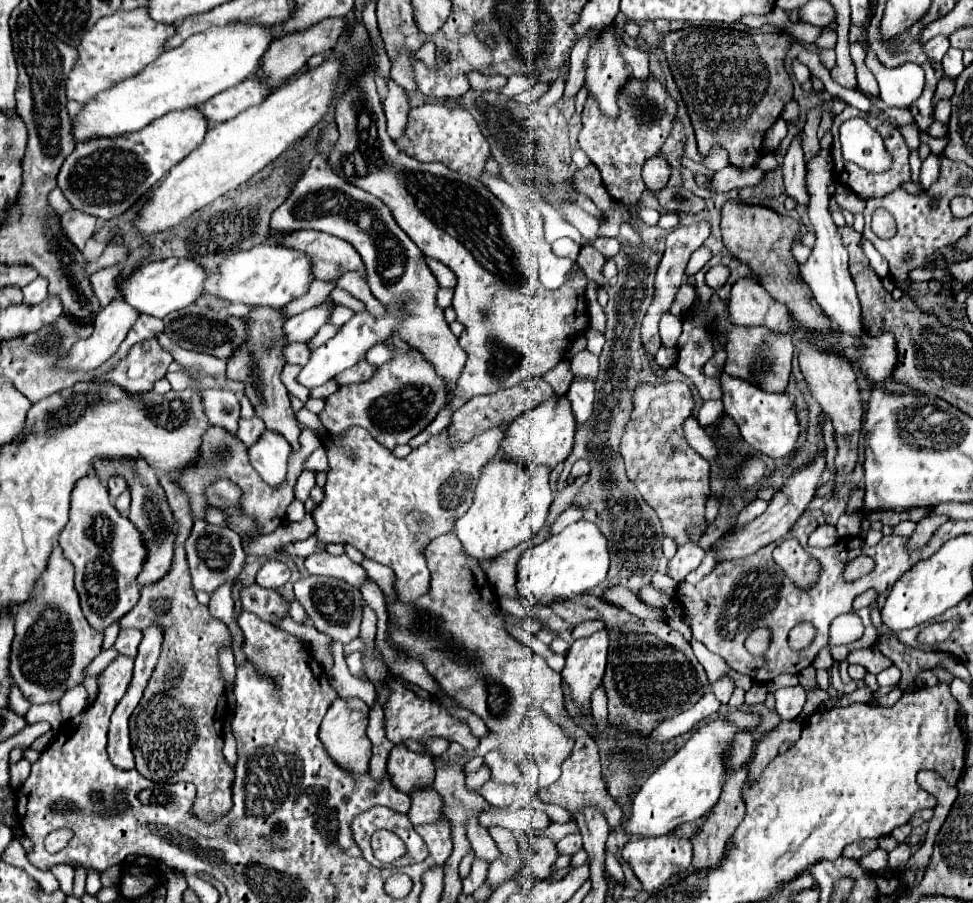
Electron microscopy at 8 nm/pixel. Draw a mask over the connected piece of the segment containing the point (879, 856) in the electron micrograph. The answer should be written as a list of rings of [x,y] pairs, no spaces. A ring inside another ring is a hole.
[[[876,848],[874,852],[866,854],[864,858],[858,860],[866,870],[876,870],[878,874],[892,874],[890,868],[888,868],[888,852],[882,850],[882,848]]]

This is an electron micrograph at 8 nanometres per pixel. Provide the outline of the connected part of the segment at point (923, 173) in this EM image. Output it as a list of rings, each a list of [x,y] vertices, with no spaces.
[[[930,154],[926,160],[922,161],[922,168],[920,168],[920,186],[922,188],[930,188],[940,176],[940,160],[938,156]]]

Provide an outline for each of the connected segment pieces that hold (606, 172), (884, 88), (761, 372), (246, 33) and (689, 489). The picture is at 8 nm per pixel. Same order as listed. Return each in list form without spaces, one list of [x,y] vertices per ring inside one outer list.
[[[648,74],[646,80],[628,78],[628,86],[620,90],[620,114],[616,118],[604,118],[596,98],[586,98],[582,112],[582,130],[578,134],[578,144],[592,158],[602,174],[608,194],[628,206],[636,206],[644,192],[650,192],[642,180],[642,166],[648,158],[656,156],[672,132],[676,122],[678,104],[670,92]]]
[[[868,52],[866,66],[874,72],[878,86],[880,86],[880,98],[886,104],[908,108],[922,94],[924,70],[918,64],[904,64],[900,68],[890,70],[890,68],[884,68],[874,58],[872,52]]]
[[[722,300],[712,302],[712,306],[704,312],[710,324],[710,332],[712,330],[720,330],[722,326],[726,328],[726,368],[730,376],[738,376],[744,378],[764,390],[772,390],[772,392],[782,392],[788,386],[788,378],[790,378],[790,368],[792,368],[792,352],[794,352],[794,344],[792,338],[788,334],[776,334],[770,332],[764,326],[752,326],[752,328],[744,328],[744,326],[732,326],[726,316],[728,316],[728,306],[722,304]]]
[[[228,24],[222,28],[212,28],[202,34],[190,36],[184,44],[162,52],[160,58],[156,58],[152,64],[148,64],[140,74],[126,78],[112,86],[112,90],[104,90],[92,98],[92,102],[86,102],[80,114],[72,120],[72,136],[74,142],[88,142],[94,138],[116,138],[124,136],[128,132],[138,132],[156,118],[174,112],[174,110],[186,110],[200,106],[208,98],[220,94],[222,90],[228,90],[236,84],[240,84],[244,78],[250,78],[258,70],[258,62],[262,54],[268,50],[272,38],[268,34],[268,28],[258,26],[258,24]]]
[[[664,382],[664,384],[640,384],[634,392],[634,412],[632,420],[628,422],[622,442],[620,442],[620,454],[626,462],[626,476],[630,482],[636,484],[638,492],[642,494],[644,502],[656,510],[656,516],[660,518],[662,530],[666,536],[674,538],[676,544],[690,542],[686,530],[692,524],[704,522],[704,504],[706,494],[710,492],[710,464],[688,446],[686,434],[684,434],[684,420],[694,412],[694,398],[692,390],[684,382]]]

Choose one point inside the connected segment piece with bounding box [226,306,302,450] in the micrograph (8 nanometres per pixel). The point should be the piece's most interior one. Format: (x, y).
(258, 363)

